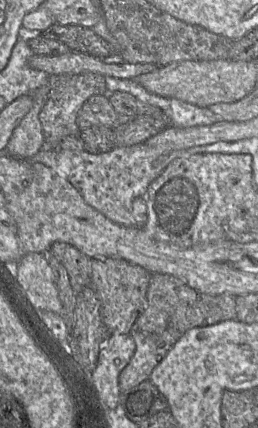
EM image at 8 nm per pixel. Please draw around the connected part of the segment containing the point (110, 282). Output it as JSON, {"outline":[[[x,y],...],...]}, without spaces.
{"outline":[[[90,258],[91,284],[100,302],[101,315],[110,334],[130,334],[132,325],[147,306],[151,273],[143,267],[117,258]]]}

